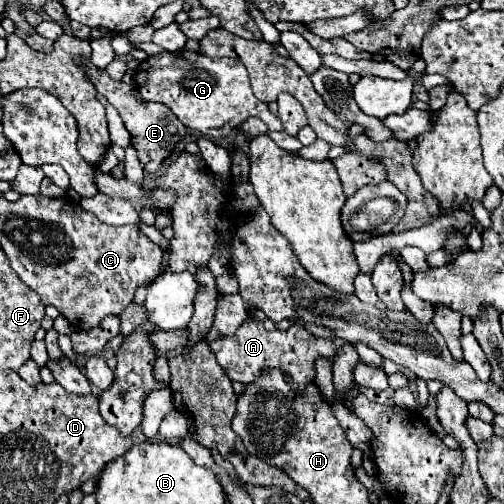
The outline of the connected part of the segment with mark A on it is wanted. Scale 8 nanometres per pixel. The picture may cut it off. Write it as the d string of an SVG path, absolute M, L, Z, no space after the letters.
M245 320L243 326L237 328L237 332L229 338L217 338L209 342L213 354L217 356L219 366L225 370L225 374L241 384L253 382L263 368L281 368L283 372L291 372L291 382L297 392L307 386L315 378L315 358L325 356L329 360L335 358L335 346L329 338L315 338L311 336L301 324L291 326L287 332L279 330L267 330L263 322Z

